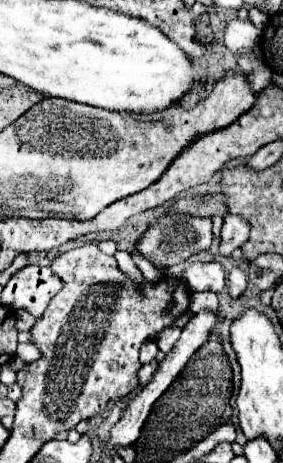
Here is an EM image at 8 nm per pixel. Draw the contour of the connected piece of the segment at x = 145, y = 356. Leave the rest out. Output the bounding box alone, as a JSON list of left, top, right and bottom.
[140,340,159,364]

